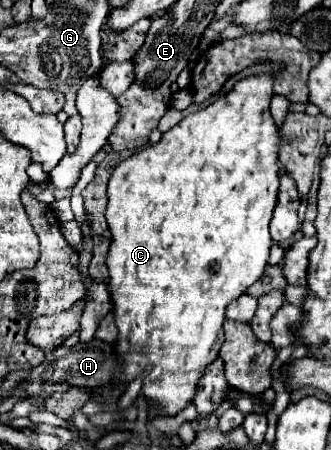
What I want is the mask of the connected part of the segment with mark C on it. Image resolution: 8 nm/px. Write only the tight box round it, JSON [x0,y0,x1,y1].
[107,75,281,417]

